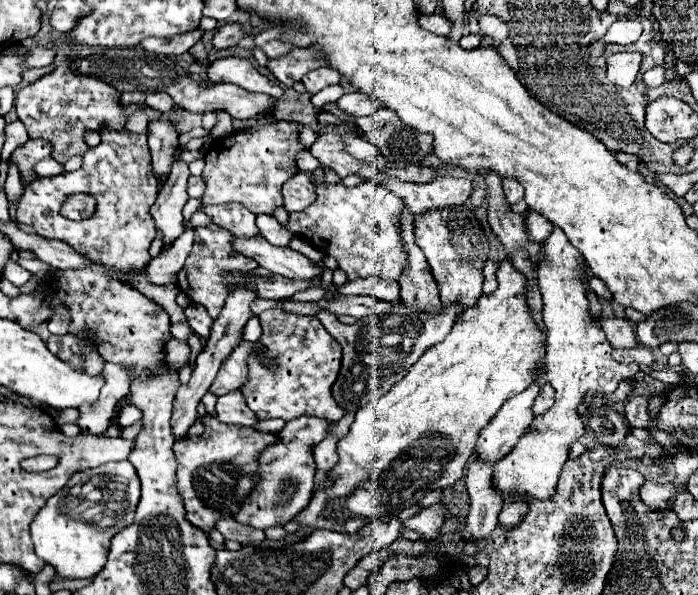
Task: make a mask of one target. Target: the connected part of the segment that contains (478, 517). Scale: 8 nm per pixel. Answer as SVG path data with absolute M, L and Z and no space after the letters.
M474 460L466 476L470 512L466 516L464 530L472 540L490 538L492 530L498 524L498 514L502 510L500 496L496 496L496 492L492 492L492 484L488 484L488 472L492 472L488 464L480 464L480 460Z

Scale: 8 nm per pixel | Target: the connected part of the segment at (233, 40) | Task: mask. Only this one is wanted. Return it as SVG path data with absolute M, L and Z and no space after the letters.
M226 24L226 26L222 26L222 28L218 28L218 30L214 32L210 44L212 44L214 48L218 48L218 50L222 50L222 48L232 48L232 46L236 46L236 44L242 40L242 36L244 36L242 26L238 26L238 24Z

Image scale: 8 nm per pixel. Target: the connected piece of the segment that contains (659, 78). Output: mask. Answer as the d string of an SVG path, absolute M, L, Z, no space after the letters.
M654 66L648 72L644 72L644 82L648 88L658 88L660 84L666 82L666 68L664 66Z

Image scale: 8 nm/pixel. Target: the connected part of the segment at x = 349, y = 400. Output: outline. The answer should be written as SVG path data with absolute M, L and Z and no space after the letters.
M396 304L380 316L366 316L346 326L332 318L328 312L320 312L318 320L344 350L342 368L332 386L332 396L338 406L344 408L344 412L356 412L364 404L384 396L396 382L400 382L408 374L408 368L428 348L448 336L450 328L454 326L454 316L456 308L442 308L436 314L428 314L406 304Z

